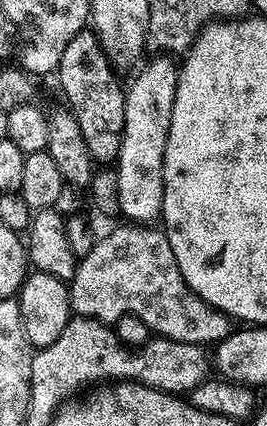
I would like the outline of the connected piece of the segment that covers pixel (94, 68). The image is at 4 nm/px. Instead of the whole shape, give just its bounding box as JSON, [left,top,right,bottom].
[55,28,125,164]

